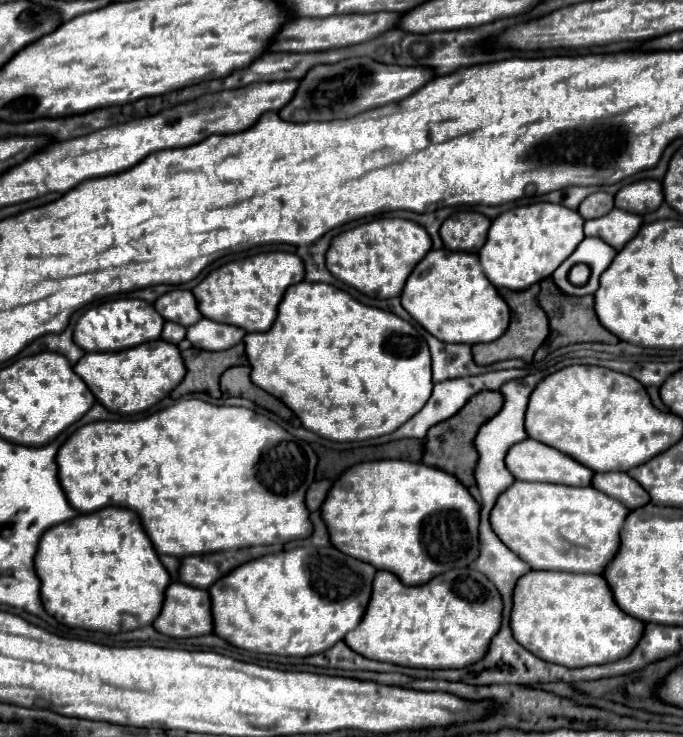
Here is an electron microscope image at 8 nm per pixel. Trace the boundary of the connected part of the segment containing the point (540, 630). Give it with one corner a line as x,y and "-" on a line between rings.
528,571
512,595
510,627
516,641
532,655
564,667
588,667
626,657
644,633
644,623
626,615
614,601
602,575

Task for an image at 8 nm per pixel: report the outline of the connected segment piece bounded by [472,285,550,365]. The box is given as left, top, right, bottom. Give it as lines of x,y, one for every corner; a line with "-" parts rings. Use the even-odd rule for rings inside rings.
532,285
530,289
524,289
524,291
500,289
500,295
506,299
506,303
512,309
512,321
510,321
510,327
506,329
506,333
500,339
496,339
492,343
472,345
472,355
474,355
474,361
478,365
490,365
490,363
496,363
496,361
502,361
502,359
522,359
526,363
532,361
534,351
544,343
544,339
548,337
548,331
550,331
546,313
540,309
540,305
536,301
538,291
540,291
538,285
-
530,307
534,307
534,309
530,309

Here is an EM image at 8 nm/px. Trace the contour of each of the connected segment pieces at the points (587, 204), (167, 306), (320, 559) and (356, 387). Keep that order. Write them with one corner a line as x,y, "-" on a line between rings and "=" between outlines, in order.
598,191
598,193
592,193
588,195
580,207
578,207
578,213
584,217
584,219
596,219
596,217
602,217
606,213
610,213
614,209
614,197
604,193
604,191
=
184,289
168,291
154,301
154,307
156,311
160,311
160,315
166,321
172,321
184,327
190,327
202,319
192,291
184,291
=
296,547
248,561
212,583
214,633
234,647
310,657
330,649
354,629
370,601
376,569
334,547
=
302,281
302,283
296,283
296,285
288,287
288,291
284,293
284,299
278,307
278,319
272,325
272,329
266,331
266,333
246,333
244,345
246,345
248,361
252,365
252,381
260,389
264,389
266,393
278,397
284,405
288,405
298,415
298,419
302,421
302,425
308,431
312,431
312,433
316,433
324,439
330,439
330,441
364,441
364,439
372,439
372,437
380,437
380,435
388,435
388,433
396,431
400,425
404,425
412,415
416,415
426,405
434,386
432,371
430,371
428,343
418,335
414,325
410,325
408,321
400,319
398,315
394,315
390,311
382,311
382,309
376,309
376,307
362,305
356,299
352,299
348,293
336,289
328,283

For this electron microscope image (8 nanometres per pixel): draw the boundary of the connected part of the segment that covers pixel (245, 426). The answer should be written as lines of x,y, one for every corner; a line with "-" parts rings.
182,399
174,403
172,407
166,407
162,411
152,413
150,417
136,419
136,421
94,421
80,429
76,429
66,443
60,447
60,453
56,453
58,463
58,479
64,487
64,493
70,501
70,505
80,513
92,513
100,507
128,507
134,509
144,525
144,531
148,533
154,549
158,555
172,555
172,557
186,557
186,555
202,555
202,553
216,553
224,549
242,549
242,547
254,547
254,545
284,545
294,539
306,539
312,535
312,523
308,519
308,509
304,505
304,495
308,485
314,481
314,471
318,457
312,451
312,447
296,437
292,437
288,431
284,431
278,423
272,419
258,415
244,407
218,407
210,405
200,399

